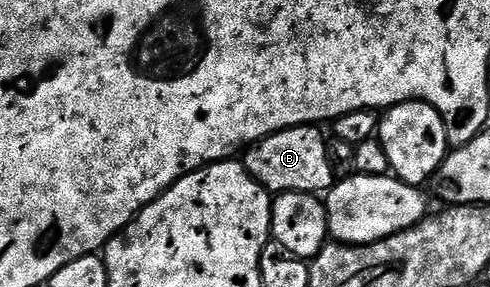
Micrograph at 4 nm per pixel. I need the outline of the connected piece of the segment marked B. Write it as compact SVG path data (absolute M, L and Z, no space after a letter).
M318 126L287 127L275 135L264 137L246 152L245 166L261 186L272 193L305 191L326 193L336 186L331 155Z

